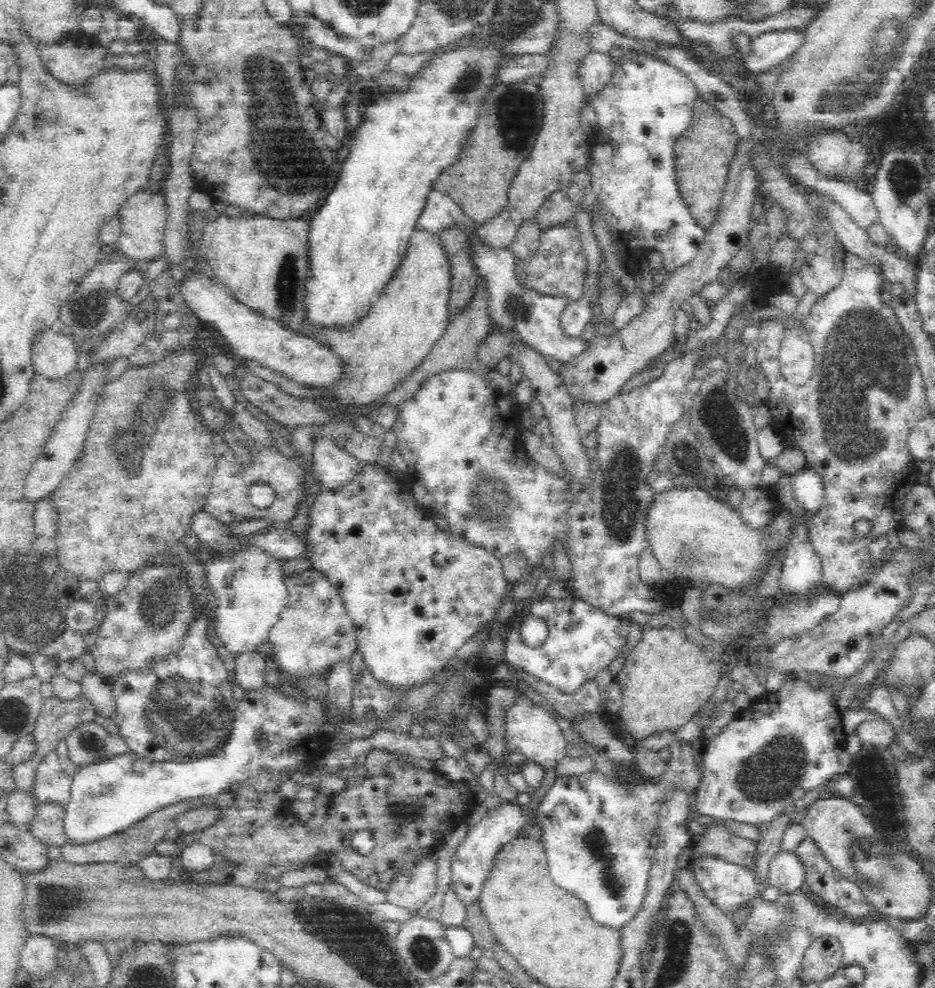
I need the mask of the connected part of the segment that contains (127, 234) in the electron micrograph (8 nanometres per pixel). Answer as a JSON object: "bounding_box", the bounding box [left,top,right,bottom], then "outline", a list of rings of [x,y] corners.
{"bounding_box":[118,186,168,267],"outline":[[[147,186],[136,190],[134,194],[124,199],[119,209],[123,216],[123,229],[118,238],[118,245],[122,252],[140,267],[160,258],[164,250],[163,236],[165,235],[168,207],[159,188]]]}

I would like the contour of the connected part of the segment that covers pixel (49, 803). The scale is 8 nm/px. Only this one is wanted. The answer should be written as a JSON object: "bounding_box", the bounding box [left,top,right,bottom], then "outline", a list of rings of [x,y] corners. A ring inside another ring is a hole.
{"bounding_box":[31,800,64,846],"outline":[[[40,800],[31,820],[31,832],[41,842],[62,846],[60,822],[64,805],[59,800]]]}

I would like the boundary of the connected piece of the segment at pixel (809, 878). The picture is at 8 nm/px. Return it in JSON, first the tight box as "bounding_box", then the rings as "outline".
{"bounding_box":[790,836,871,923],"outline":[[[808,836],[803,838],[790,851],[794,853],[796,860],[802,866],[802,884],[800,884],[799,890],[804,891],[804,895],[809,900],[816,901],[818,905],[822,906],[821,914],[823,916],[835,918],[836,921],[843,920],[852,923],[861,923],[871,916],[869,904],[866,904],[866,898],[860,889],[854,883],[841,878],[838,871],[824,858],[812,839]]]}

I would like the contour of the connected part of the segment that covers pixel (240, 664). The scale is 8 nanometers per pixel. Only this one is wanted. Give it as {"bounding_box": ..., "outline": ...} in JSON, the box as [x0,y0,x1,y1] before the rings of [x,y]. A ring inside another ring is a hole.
{"bounding_box":[235,649,266,688],"outline":[[[254,649],[237,653],[235,657],[235,680],[244,688],[258,688],[264,682],[266,654]]]}

